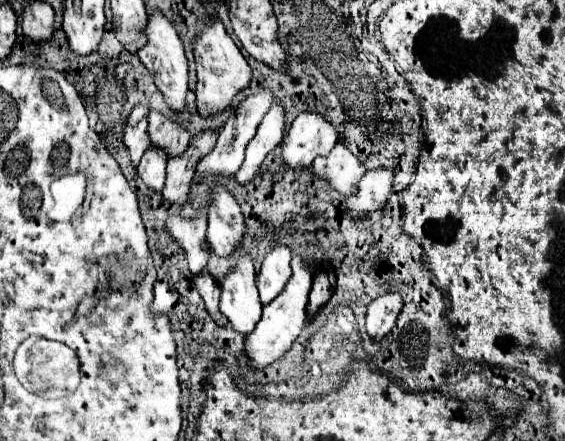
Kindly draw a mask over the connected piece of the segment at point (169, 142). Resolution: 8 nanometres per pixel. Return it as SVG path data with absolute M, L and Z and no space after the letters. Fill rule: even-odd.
M150 112L148 136L150 136L152 146L164 150L168 158L184 154L184 150L190 144L188 130L184 126L180 126L178 122L160 116L160 112Z

